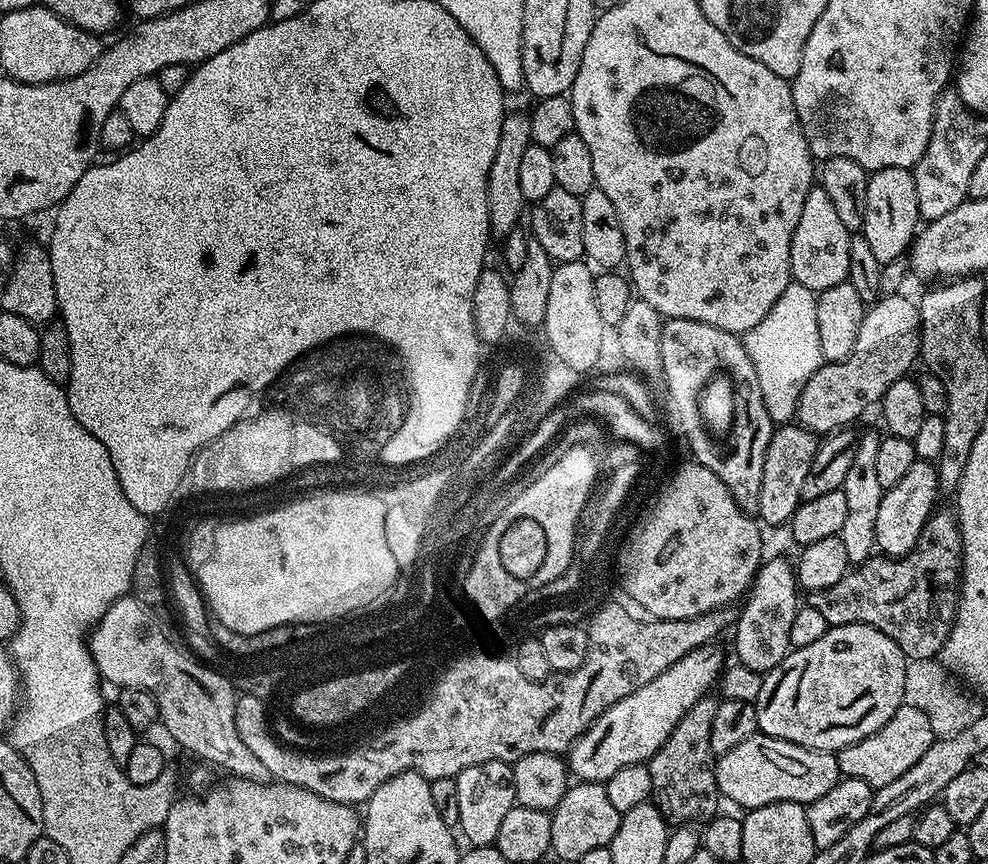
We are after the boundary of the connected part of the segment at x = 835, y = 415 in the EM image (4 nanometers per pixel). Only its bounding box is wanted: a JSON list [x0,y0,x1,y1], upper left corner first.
[795,294,920,434]

